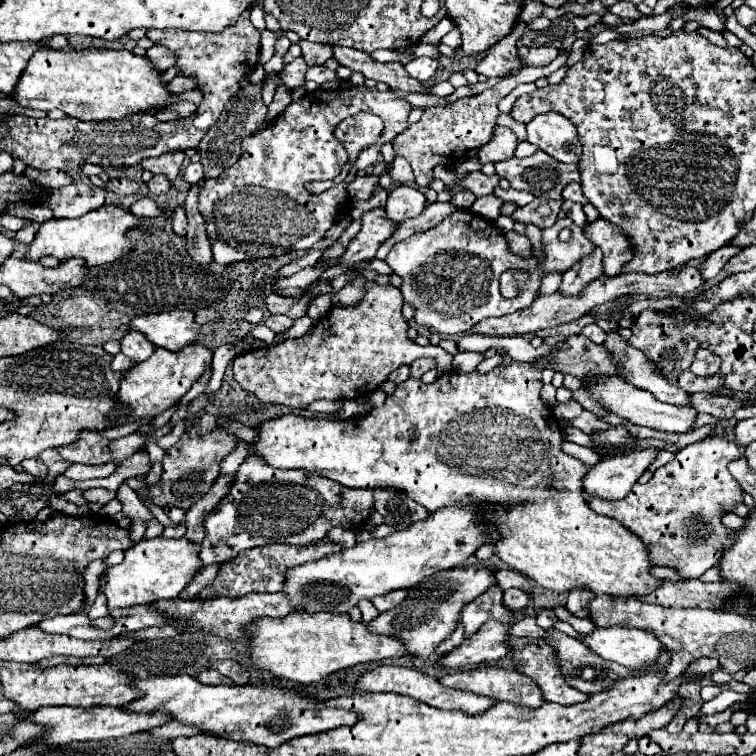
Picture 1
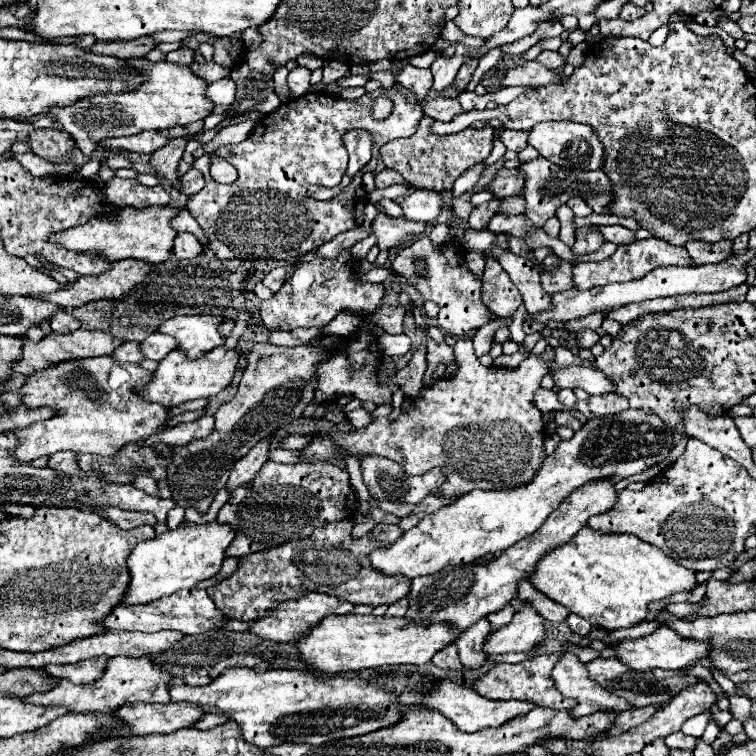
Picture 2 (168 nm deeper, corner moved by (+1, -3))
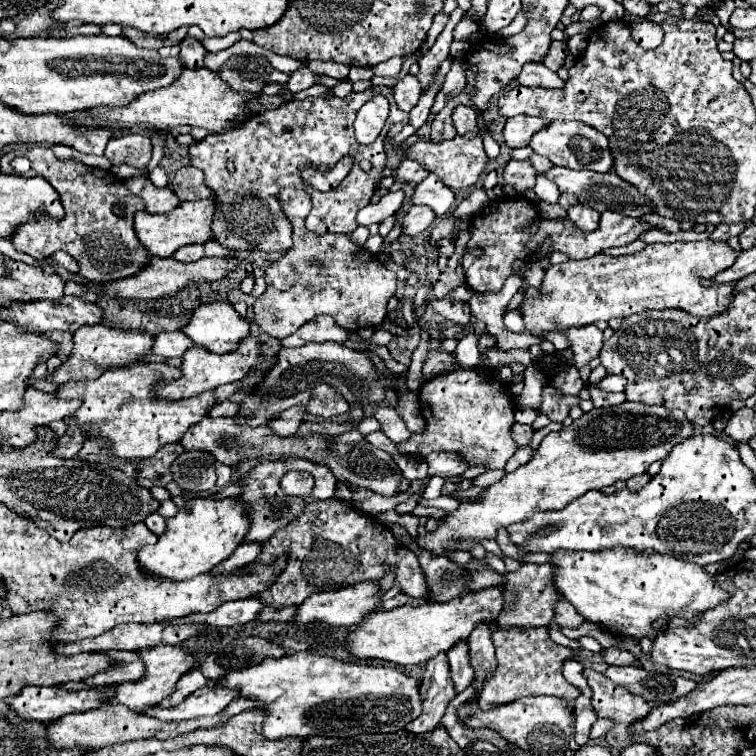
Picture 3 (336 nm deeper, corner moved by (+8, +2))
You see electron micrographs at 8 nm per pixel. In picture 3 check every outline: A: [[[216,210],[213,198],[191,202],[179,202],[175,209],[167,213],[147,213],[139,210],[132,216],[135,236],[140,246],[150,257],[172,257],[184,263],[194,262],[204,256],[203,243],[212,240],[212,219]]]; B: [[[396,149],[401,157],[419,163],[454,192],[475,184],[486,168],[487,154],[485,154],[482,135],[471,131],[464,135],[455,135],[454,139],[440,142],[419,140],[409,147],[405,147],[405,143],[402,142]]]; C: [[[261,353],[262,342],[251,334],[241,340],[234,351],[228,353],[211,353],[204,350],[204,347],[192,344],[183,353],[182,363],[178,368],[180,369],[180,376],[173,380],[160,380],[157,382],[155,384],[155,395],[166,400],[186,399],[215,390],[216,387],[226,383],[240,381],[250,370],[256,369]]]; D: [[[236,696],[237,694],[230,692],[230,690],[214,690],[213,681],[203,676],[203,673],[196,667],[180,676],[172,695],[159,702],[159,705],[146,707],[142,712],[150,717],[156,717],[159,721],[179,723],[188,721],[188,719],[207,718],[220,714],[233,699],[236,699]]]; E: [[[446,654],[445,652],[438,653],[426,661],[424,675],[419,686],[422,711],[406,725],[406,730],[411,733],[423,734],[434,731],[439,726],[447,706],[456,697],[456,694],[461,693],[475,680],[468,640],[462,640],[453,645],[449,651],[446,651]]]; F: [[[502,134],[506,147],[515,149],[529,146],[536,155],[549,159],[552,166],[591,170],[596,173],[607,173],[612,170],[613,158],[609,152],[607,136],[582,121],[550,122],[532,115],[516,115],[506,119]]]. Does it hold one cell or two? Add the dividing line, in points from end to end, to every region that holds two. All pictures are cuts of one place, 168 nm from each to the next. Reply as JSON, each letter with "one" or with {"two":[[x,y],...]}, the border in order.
{"A":{"two":[[201,244],[183,244],[172,256]]},"B":"one","C":"one","D":{"two":[[210,681],[206,686],[197,688],[174,706],[166,707],[159,705]]},"E":{"two":[[447,655],[449,675],[456,693]]},"F":{"two":[[550,122],[541,127],[529,139],[528,145]]}}

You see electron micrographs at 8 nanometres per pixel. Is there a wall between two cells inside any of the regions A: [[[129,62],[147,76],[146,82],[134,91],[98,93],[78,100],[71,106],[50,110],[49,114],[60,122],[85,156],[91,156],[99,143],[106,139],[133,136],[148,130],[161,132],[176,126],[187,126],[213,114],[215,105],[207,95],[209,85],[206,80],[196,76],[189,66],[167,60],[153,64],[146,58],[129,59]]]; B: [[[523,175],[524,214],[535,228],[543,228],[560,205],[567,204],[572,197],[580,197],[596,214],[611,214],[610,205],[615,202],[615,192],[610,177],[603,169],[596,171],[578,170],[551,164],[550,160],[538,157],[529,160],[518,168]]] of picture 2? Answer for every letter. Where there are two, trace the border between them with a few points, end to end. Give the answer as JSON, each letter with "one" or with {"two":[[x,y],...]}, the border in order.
{"A":"one","B":"one"}

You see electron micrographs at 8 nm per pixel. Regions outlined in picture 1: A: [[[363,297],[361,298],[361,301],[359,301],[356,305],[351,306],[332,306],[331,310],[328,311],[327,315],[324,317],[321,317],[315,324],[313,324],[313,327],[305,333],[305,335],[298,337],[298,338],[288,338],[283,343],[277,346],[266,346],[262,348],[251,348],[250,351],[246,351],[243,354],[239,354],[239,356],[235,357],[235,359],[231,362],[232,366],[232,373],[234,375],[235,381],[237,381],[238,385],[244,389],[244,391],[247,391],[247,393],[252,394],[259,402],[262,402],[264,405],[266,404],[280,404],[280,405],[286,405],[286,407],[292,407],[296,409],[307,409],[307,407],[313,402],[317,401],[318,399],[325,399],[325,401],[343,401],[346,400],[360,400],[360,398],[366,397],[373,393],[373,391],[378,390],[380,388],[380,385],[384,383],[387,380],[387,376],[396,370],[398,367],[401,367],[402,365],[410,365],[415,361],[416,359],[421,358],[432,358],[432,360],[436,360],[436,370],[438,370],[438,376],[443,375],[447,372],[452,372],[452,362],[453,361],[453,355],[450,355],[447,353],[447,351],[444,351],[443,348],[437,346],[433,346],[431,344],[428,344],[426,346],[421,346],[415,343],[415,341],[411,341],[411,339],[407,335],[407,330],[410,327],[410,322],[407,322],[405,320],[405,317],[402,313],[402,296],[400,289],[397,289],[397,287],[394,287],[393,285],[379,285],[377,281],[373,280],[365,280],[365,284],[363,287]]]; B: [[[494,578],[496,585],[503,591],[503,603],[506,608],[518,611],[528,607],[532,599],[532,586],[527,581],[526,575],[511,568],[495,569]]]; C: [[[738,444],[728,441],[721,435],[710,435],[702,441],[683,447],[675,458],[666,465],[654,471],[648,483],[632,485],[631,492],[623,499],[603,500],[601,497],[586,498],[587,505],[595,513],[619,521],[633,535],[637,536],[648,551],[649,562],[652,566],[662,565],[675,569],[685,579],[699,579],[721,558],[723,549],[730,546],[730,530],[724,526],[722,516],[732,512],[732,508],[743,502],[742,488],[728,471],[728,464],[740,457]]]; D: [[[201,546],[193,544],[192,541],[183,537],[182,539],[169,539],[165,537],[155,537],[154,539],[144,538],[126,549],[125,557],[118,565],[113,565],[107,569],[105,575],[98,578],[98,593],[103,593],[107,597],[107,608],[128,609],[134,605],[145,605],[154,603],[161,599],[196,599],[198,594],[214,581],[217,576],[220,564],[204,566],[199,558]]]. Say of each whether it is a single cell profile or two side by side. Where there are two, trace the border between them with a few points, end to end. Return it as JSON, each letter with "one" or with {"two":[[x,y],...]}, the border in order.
{"A":"one","B":{"two":[[503,592],[511,587],[518,587],[523,591],[530,592]]},"C":"one","D":{"two":[[204,566],[191,577],[180,591],[178,598]]}}

